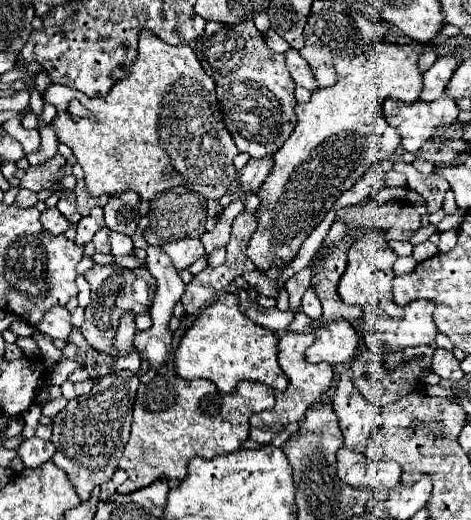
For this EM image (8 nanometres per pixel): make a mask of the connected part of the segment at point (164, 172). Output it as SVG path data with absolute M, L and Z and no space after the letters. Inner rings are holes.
M143 29L143 33L139 35L137 59L133 61L129 75L125 77L125 81L117 81L107 97L89 99L71 87L53 83L43 91L41 97L45 103L55 105L57 117L53 119L51 127L55 129L59 143L65 143L73 149L77 163L85 171L85 189L95 197L133 189L141 195L141 199L153 199L157 193L183 185L195 193L203 193L203 197L207 199L219 199L235 179L233 157L239 151L223 125L215 97L215 83L203 71L193 49L185 43L173 47L155 37L151 31ZM73 99L81 101L81 105L91 115L89 119L73 119L73 115L69 113L69 103Z

